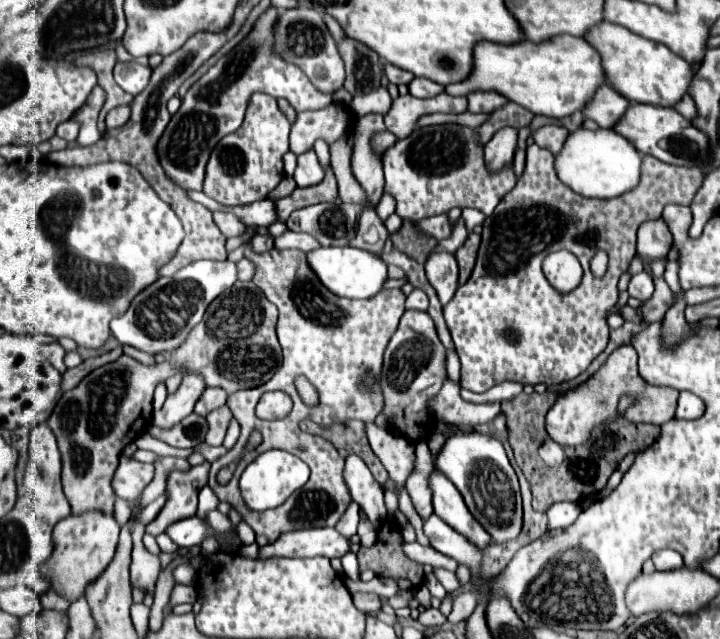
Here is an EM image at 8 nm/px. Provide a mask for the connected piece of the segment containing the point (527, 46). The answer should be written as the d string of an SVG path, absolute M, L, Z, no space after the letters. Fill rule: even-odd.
M556 36L556 40L548 40L548 44L532 44L530 40L508 46L492 42L476 44L476 72L472 80L448 84L446 92L450 96L466 96L472 88L496 90L534 114L564 118L578 110L582 112L606 82L606 70L596 48L586 40L576 40L576 36Z

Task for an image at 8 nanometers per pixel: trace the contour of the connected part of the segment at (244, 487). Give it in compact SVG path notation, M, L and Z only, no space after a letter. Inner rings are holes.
M268 450L260 454L252 464L246 466L246 470L240 476L240 496L248 510L252 512L264 512L268 508L280 506L288 496L296 490L296 486L304 486L308 482L310 468L294 454L284 450Z

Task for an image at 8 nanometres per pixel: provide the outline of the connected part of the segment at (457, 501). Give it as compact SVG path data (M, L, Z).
M432 474L430 486L434 492L434 512L456 532L466 536L468 542L472 542L476 548L486 550L492 538L488 532L484 532L484 528L480 528L480 524L476 524L476 520L472 520L472 514L468 512L456 486L444 474Z

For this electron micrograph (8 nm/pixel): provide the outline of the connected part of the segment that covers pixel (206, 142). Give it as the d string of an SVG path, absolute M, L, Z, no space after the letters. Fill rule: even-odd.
M274 6L262 12L250 34L234 50L230 50L226 58L220 58L198 82L192 84L180 110L172 116L164 136L160 138L158 156L168 176L172 176L182 188L202 190L204 168L212 148L226 134L240 128L252 94L266 92L274 98L286 98L298 112L324 108L324 104L332 102L330 92L320 92L298 66L282 60L276 54L274 26L278 24L278 18L280 14Z

